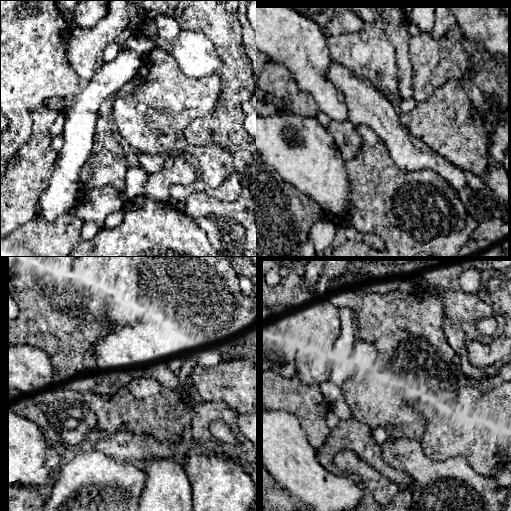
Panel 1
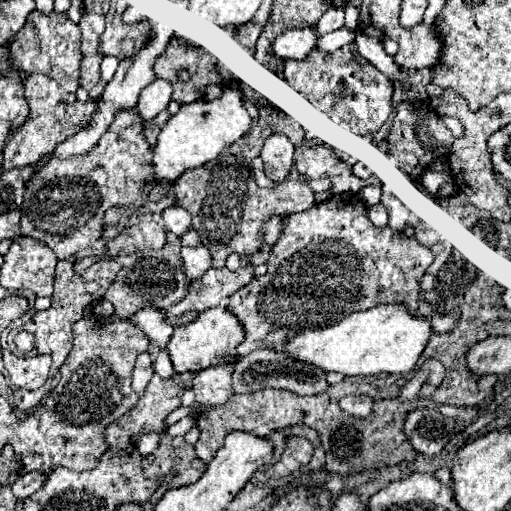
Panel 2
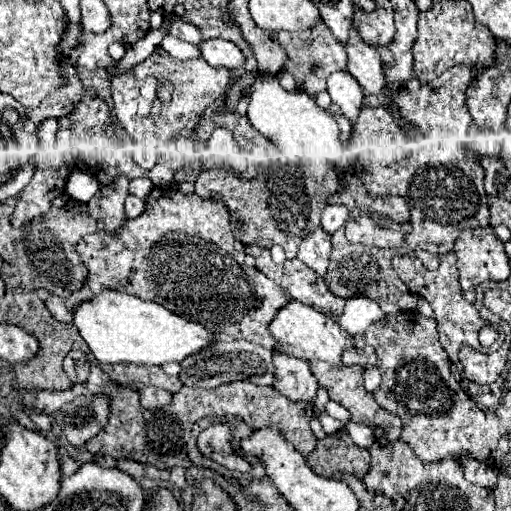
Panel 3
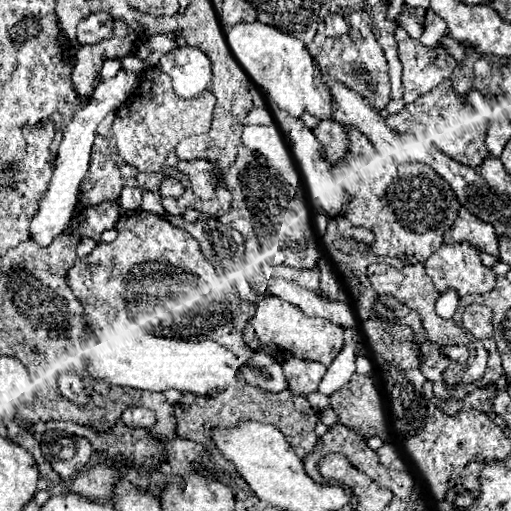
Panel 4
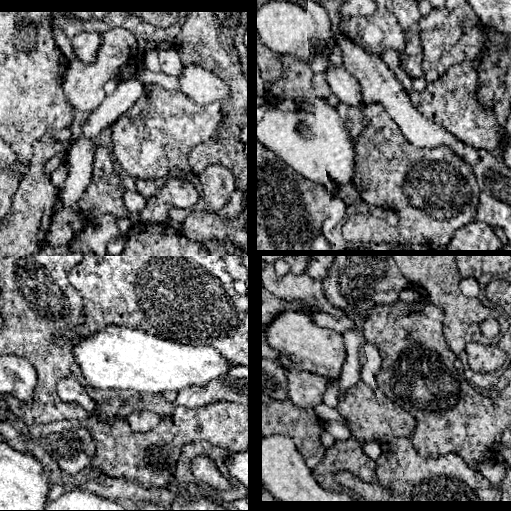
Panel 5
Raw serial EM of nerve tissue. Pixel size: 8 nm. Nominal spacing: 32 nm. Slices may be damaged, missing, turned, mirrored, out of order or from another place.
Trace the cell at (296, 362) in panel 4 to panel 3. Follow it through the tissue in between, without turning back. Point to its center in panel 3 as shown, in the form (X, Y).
(295, 379)

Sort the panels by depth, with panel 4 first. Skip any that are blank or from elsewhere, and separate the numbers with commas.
4, 1, 5, 2, 3

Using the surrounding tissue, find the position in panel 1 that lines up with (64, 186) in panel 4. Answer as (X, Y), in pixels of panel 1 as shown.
(68, 166)

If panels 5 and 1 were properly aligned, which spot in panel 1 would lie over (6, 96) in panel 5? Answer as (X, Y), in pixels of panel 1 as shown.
(6, 62)

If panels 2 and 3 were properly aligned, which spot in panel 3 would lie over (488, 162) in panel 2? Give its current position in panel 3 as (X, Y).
(31, 162)

